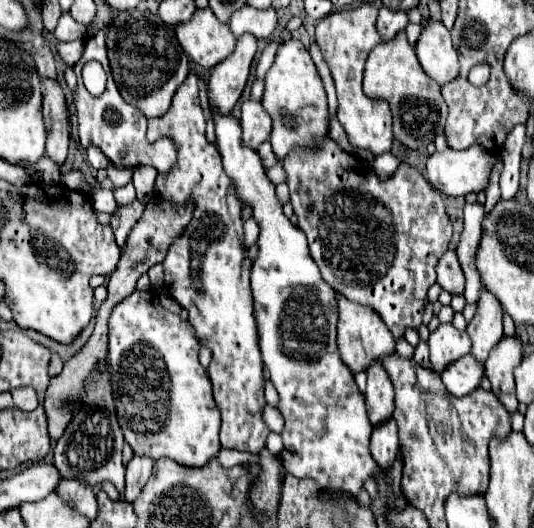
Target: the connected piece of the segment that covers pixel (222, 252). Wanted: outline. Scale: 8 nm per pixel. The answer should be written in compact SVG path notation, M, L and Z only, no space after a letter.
M188 72L186 80L180 84L172 98L170 110L160 118L148 120L148 140L156 142L158 138L170 138L176 146L178 158L176 164L166 172L158 174L154 192L170 202L184 204L186 200L192 200L196 204L190 226L184 230L184 234L170 246L166 258L164 258L164 284L170 292L170 296L190 312L190 324L194 328L194 334L200 344L208 346L212 352L212 360L208 366L208 376L214 386L214 398L222 412L222 428L220 428L220 442L222 448L234 448L234 450L248 450L248 452L260 452L266 446L266 438L270 434L266 422L262 420L262 412L266 406L264 400L264 366L260 358L258 348L258 330L254 320L254 300L250 290L250 268L252 260L246 254L244 246L244 220L242 220L242 202L234 192L234 182L222 168L222 156L218 156L218 148L214 144L208 144L206 136L206 120L200 108L198 98L198 76L194 72Z

